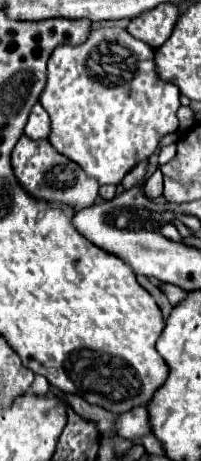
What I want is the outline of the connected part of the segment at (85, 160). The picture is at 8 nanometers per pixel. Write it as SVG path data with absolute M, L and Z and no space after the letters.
M100 27L92 29L88 39L80 45L58 45L52 51L48 59L46 87L38 101L50 115L52 131L48 141L56 147L56 151L76 161L86 175L98 179L100 185L118 185L134 165L148 159L158 149L164 135L170 135L179 128L176 115L180 107L178 97L180 91L172 83L158 79L152 47L128 35L126 29Z

